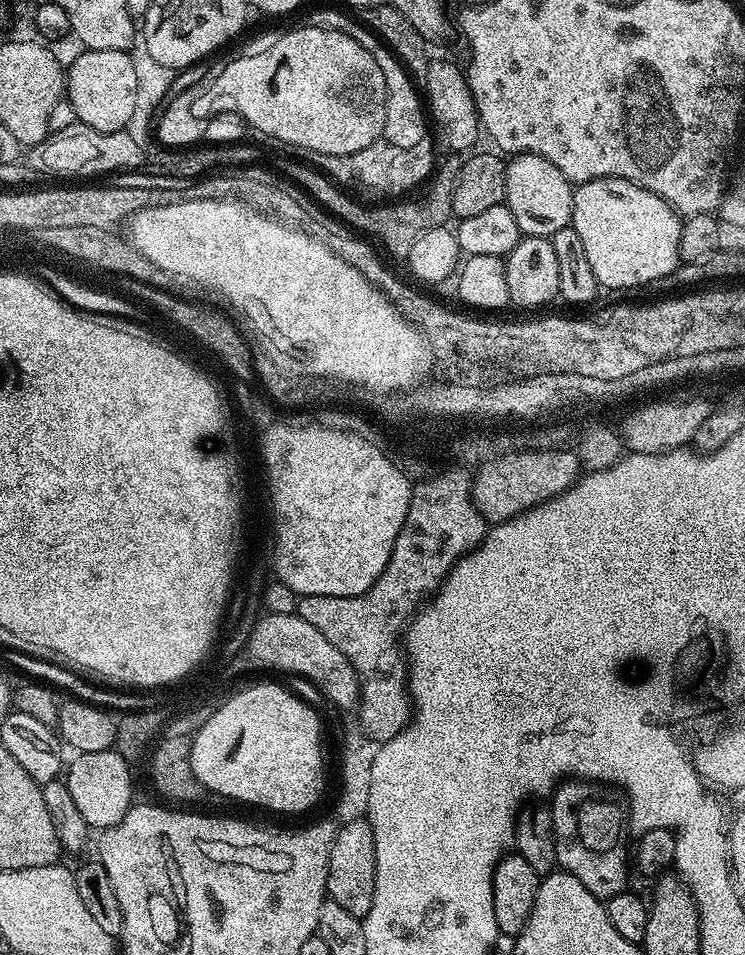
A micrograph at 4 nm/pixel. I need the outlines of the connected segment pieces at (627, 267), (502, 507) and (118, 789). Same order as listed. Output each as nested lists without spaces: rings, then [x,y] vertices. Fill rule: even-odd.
[[[598,178],[585,184],[575,185],[572,193],[572,223],[570,227],[578,234],[578,238],[582,238],[582,246],[586,250],[586,259],[590,261],[590,270],[594,270],[594,278],[600,283],[601,289],[604,290],[607,290],[607,288],[640,288],[643,284],[652,284],[655,280],[660,280],[663,276],[670,275],[675,268],[679,269],[681,267],[681,223],[682,220],[678,213],[665,200],[658,198],[658,194],[654,194],[650,190],[646,190],[642,186],[630,182],[626,178]]]
[[[532,451],[481,464],[472,480],[472,501],[489,525],[501,524],[527,512],[535,504],[567,492],[582,475],[582,465],[575,451]]]
[[[82,752],[75,757],[76,761],[66,768],[66,783],[74,803],[78,805],[78,814],[86,818],[89,829],[103,830],[112,828],[128,813],[134,803],[132,797],[132,772],[129,761],[119,752]]]

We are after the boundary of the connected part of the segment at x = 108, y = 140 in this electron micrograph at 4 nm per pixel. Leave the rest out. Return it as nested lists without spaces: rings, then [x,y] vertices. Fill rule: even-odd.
[[[77,122],[51,133],[44,143],[31,145],[26,152],[26,163],[33,173],[53,172],[56,176],[100,176],[103,172],[119,174],[136,170],[144,164],[144,148],[130,133],[128,130],[99,132]]]

